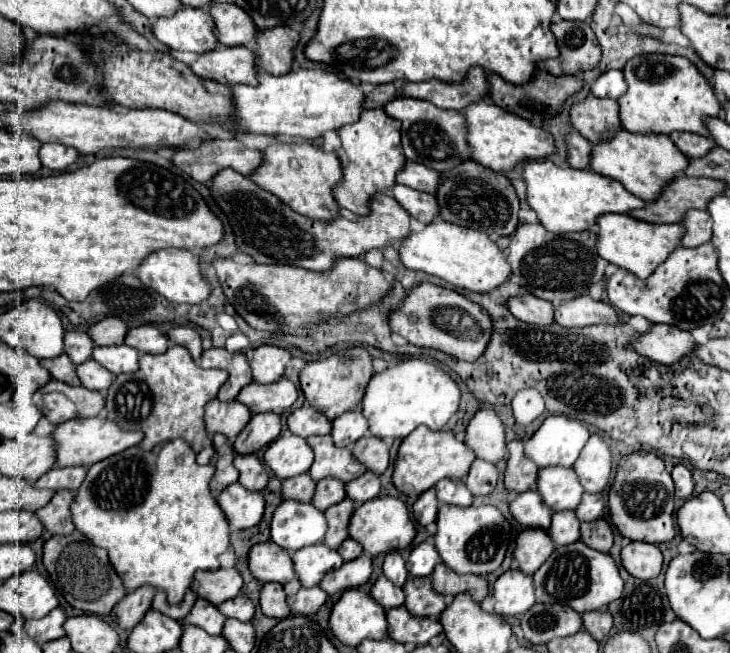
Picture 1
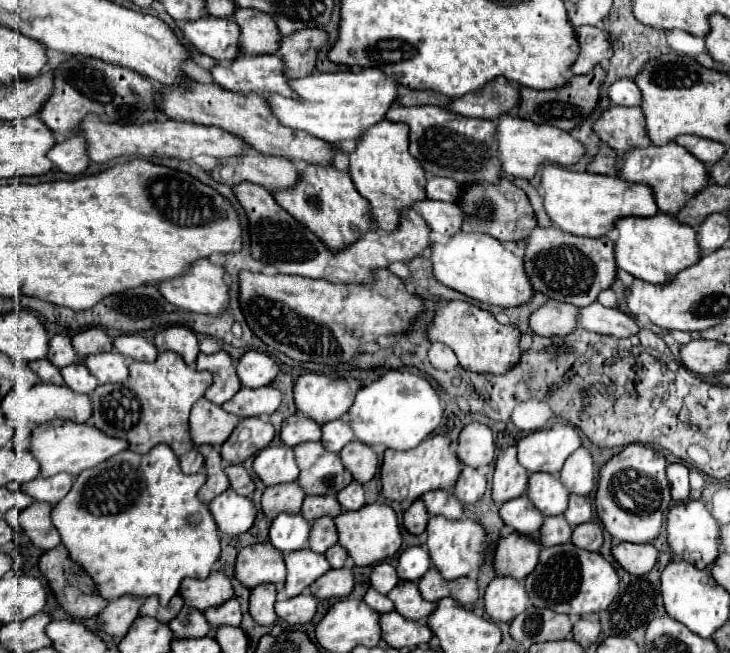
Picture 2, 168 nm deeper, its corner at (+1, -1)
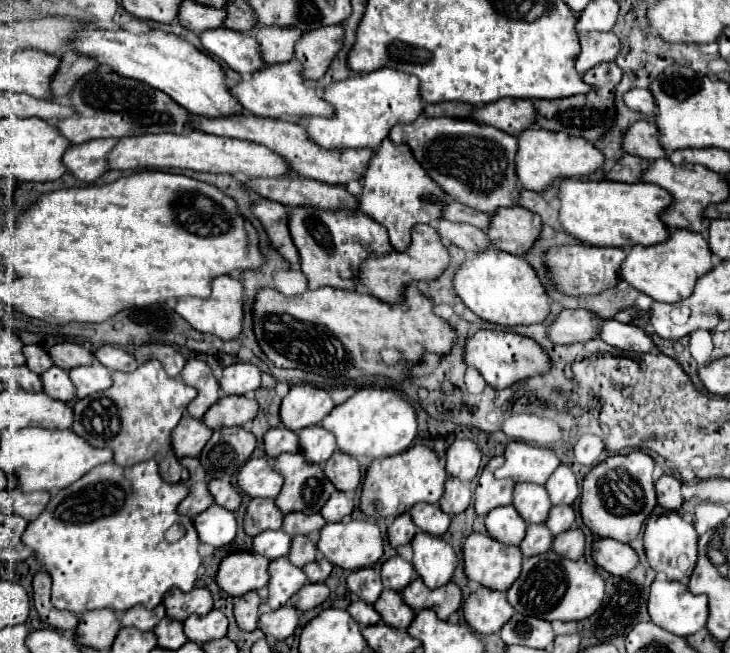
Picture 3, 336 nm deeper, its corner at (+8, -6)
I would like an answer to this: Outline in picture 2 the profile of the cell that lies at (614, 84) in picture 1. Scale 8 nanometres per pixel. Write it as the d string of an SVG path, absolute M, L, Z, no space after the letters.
M618 79L610 85L608 97L614 105L638 105L640 103L640 89L632 79Z

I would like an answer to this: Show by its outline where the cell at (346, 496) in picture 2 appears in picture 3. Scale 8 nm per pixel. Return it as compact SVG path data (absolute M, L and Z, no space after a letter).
M333 492L333 496L321 508L321 516L327 522L341 522L353 512L353 500L345 492Z

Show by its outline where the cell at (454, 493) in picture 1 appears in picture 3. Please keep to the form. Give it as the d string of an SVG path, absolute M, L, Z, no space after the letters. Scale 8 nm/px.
M415 504L409 514L413 524L431 536L443 536L451 524L449 514L445 514L439 504Z

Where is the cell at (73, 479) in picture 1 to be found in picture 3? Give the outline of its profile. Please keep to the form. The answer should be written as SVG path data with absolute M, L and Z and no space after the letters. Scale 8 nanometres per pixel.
M13 490L11 498L13 498L13 514L23 516L25 520L33 522L43 512L43 508L49 502L51 494L49 492L21 492L21 490Z

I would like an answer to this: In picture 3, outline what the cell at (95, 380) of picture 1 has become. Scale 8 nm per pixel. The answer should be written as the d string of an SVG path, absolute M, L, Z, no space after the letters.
M53 366L39 376L41 376L41 384L43 384L45 394L49 394L61 402L75 402L75 388L63 368Z

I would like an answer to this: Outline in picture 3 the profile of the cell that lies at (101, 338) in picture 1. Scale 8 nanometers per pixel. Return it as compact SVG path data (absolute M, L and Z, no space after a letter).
M75 342L55 344L49 350L49 356L51 356L53 364L63 368L63 370L71 370L71 368L77 368L77 366L87 366L95 360L93 352L89 352L87 348L83 348L81 344L75 344Z

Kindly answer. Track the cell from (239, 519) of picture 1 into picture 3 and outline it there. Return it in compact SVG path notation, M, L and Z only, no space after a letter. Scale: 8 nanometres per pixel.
M211 504L195 518L195 530L201 542L207 542L211 546L225 546L237 534L237 520L233 512Z

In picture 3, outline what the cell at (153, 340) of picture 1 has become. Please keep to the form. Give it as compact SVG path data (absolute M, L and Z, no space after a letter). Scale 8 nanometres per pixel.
M105 344L101 348L97 348L93 352L95 360L99 360L103 366L107 366L109 370L121 370L121 372L131 372L139 366L139 362L133 358L133 354L125 352L123 348L119 346L111 346L111 344Z

